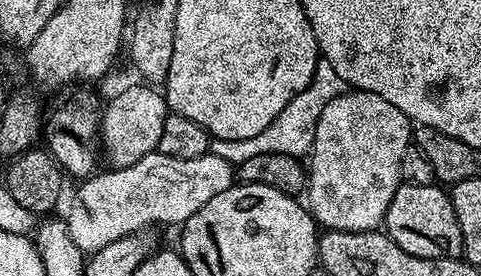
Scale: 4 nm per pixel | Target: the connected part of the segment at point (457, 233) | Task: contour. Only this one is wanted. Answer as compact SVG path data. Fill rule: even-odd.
M400 185L394 192L394 200L390 200L390 208L386 208L382 226L394 244L402 252L410 252L410 256L459 258L462 255L462 228L458 228L458 216L454 216L449 191L439 185Z

